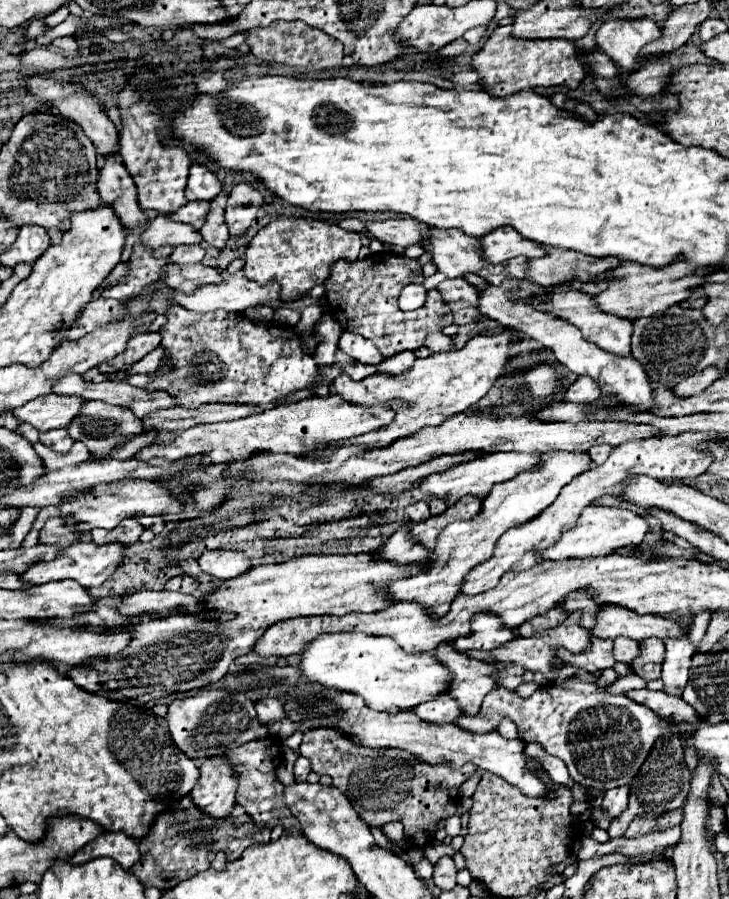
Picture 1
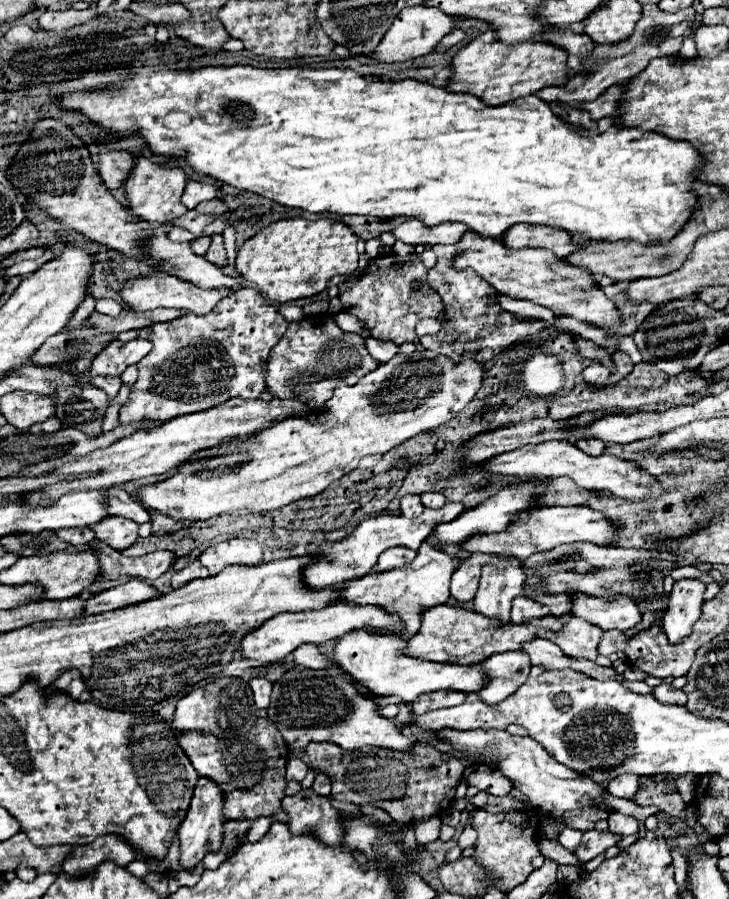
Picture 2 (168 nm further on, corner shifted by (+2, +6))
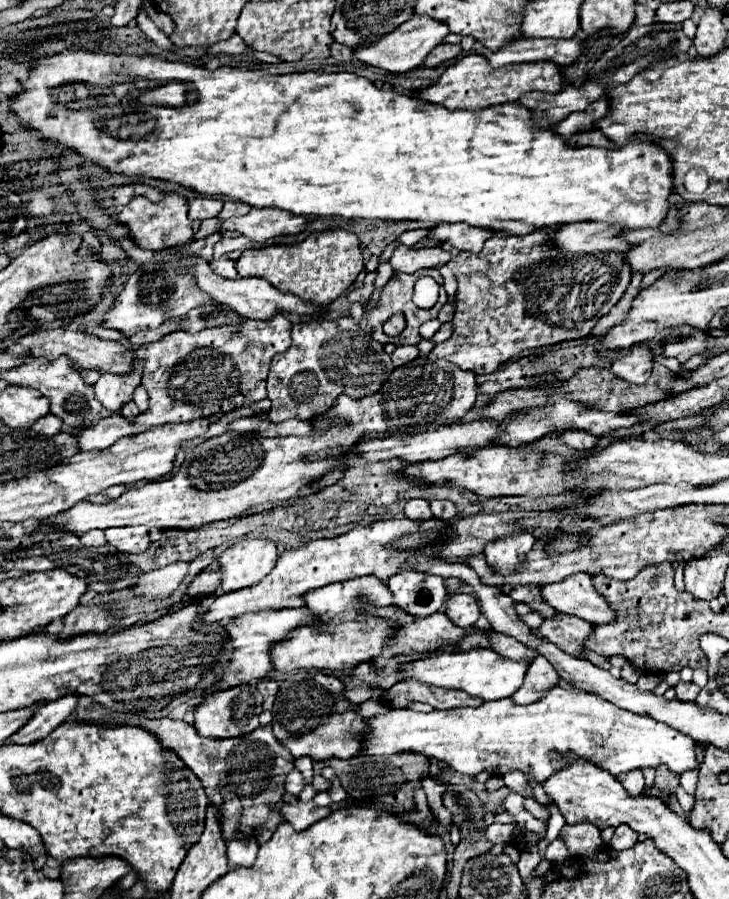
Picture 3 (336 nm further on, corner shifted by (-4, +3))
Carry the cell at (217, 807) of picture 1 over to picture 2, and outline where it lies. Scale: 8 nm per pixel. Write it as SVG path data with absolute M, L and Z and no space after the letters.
M200 776L198 784L194 788L194 796L190 800L190 808L186 812L186 818L182 820L180 830L178 830L180 848L182 848L180 862L186 870L192 870L198 862L202 862L202 858L206 854L206 848L204 848L206 844L210 844L210 852L216 852L220 848L222 838L224 838L222 810L224 810L224 792L222 792L222 788L214 780Z

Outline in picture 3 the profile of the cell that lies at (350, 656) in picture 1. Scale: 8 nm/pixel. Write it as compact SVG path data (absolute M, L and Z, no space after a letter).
M474 649L468 653L438 653L436 657L420 659L406 665L400 673L404 673L406 679L418 679L426 685L436 685L444 689L462 689L472 697L482 697L484 701L496 701L510 697L514 691L520 689L530 661L532 659L512 661L490 649Z

